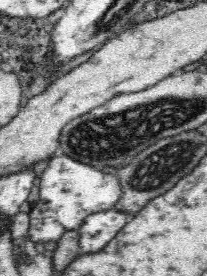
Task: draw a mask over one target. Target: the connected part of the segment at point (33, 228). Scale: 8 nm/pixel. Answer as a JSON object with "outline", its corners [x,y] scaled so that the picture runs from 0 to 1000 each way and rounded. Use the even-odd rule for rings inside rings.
{"outline":[[[300,558],[256,562],[203,598],[179,670],[193,678],[193,714],[140,772],[140,862],[208,888],[237,873],[275,880],[314,837],[377,837],[420,783],[556,754],[589,707],[556,630],[498,627]]]}

